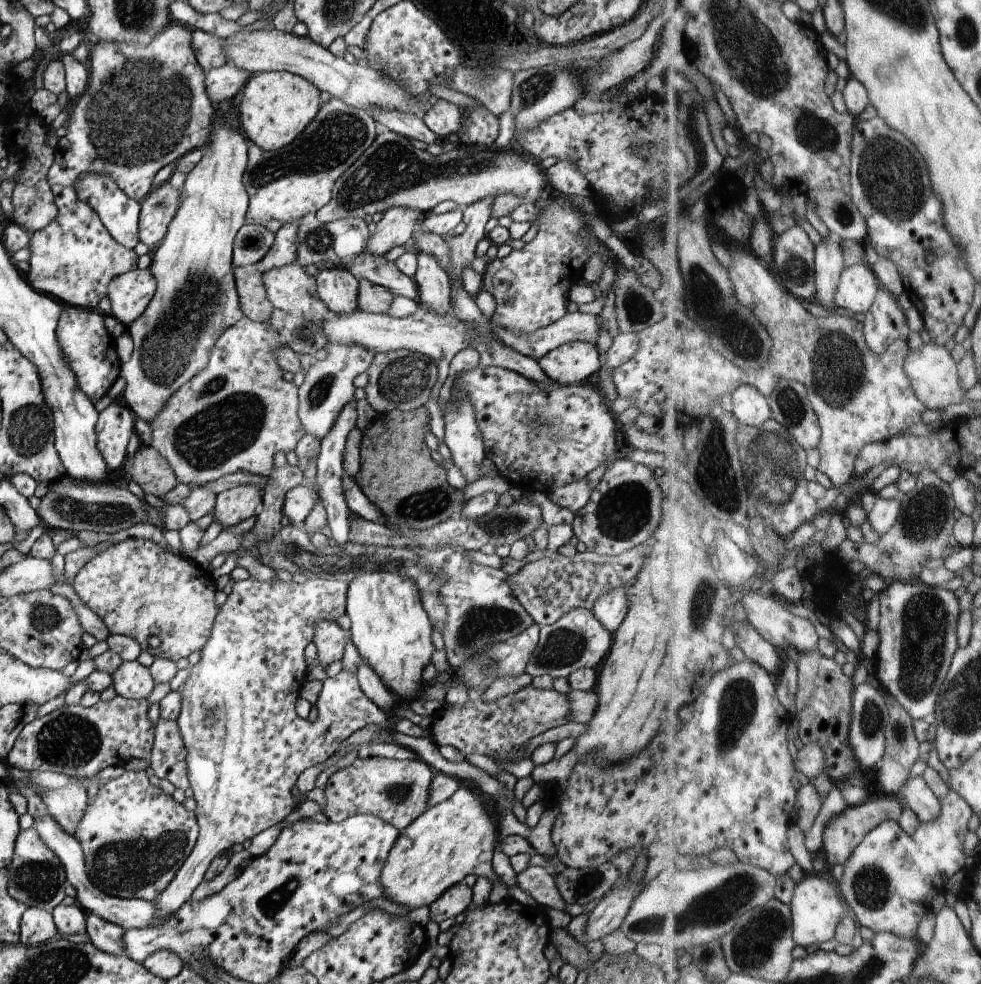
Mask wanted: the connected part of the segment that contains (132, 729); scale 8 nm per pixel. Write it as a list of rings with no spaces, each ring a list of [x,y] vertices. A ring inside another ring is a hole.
[[[118,694],[108,701],[100,699],[91,707],[64,705],[26,724],[5,764],[23,771],[54,771],[90,779],[108,766],[123,767],[132,758],[150,761],[155,724],[148,717],[148,705],[145,698],[127,699]]]

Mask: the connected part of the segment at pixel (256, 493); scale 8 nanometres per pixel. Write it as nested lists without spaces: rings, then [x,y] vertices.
[[[244,485],[218,493],[212,510],[213,520],[218,521],[224,529],[244,522],[255,514],[258,503],[262,501],[262,490],[256,485]]]

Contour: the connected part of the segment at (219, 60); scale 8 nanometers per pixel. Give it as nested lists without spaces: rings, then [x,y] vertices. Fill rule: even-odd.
[[[194,29],[191,32],[191,49],[205,73],[210,69],[221,67],[225,64],[223,40],[198,29]]]

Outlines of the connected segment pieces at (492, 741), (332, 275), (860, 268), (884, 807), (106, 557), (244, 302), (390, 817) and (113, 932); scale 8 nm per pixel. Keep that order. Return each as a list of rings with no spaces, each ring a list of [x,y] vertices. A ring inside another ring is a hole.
[[[530,684],[530,685],[529,685],[529,686],[527,686],[527,687],[526,687],[526,688],[523,688],[523,689],[520,689],[520,690],[519,690],[519,691],[517,691],[517,692],[515,692],[515,693],[509,693],[509,694],[507,694],[507,695],[505,695],[505,696],[502,696],[502,697],[501,697],[501,698],[498,698],[498,700],[496,700],[496,701],[495,701],[495,702],[483,702],[483,701],[482,701],[482,700],[481,700],[481,699],[480,699],[480,697],[479,697],[479,698],[478,698],[478,699],[477,699],[477,700],[470,700],[470,699],[468,699],[468,700],[467,700],[467,702],[466,702],[466,704],[465,704],[465,706],[464,706],[464,708],[457,708],[457,707],[456,707],[456,706],[453,706],[453,705],[452,705],[452,704],[449,704],[449,703],[447,703],[447,702],[444,702],[444,704],[443,704],[443,705],[442,705],[442,707],[441,707],[441,709],[439,709],[439,710],[438,710],[438,712],[437,712],[437,713],[436,713],[436,716],[435,716],[435,717],[434,717],[434,719],[433,719],[433,722],[432,722],[432,725],[431,725],[431,726],[430,726],[430,727],[429,727],[429,729],[430,729],[430,737],[429,737],[429,738],[430,738],[430,739],[431,739],[431,738],[432,738],[432,740],[434,740],[434,743],[435,743],[435,744],[436,744],[436,745],[438,745],[438,747],[441,747],[441,746],[442,746],[442,745],[452,745],[452,746],[455,746],[455,747],[456,747],[456,748],[457,748],[457,749],[458,749],[458,750],[461,750],[461,751],[462,751],[462,752],[463,752],[463,753],[464,753],[464,754],[465,754],[465,756],[466,756],[466,755],[467,755],[467,754],[488,754],[488,755],[490,755],[490,756],[496,756],[496,757],[498,757],[498,756],[499,756],[499,757],[500,757],[500,758],[501,758],[501,759],[502,759],[502,763],[503,763],[503,764],[504,764],[504,763],[508,763],[508,762],[509,762],[509,764],[510,764],[510,766],[512,766],[512,770],[513,770],[513,774],[514,774],[514,776],[516,776],[516,778],[517,778],[517,780],[522,780],[522,778],[528,778],[528,776],[531,776],[531,774],[532,774],[532,770],[534,770],[534,767],[535,767],[535,765],[534,765],[534,764],[533,764],[533,762],[532,762],[532,759],[531,759],[531,756],[529,756],[529,757],[525,757],[525,758],[522,758],[522,759],[521,759],[521,760],[520,760],[520,762],[517,762],[517,763],[516,763],[516,764],[515,764],[515,765],[514,765],[514,766],[513,766],[513,765],[511,765],[511,760],[512,760],[512,759],[514,759],[514,758],[518,758],[518,756],[516,756],[516,755],[515,755],[515,754],[516,754],[516,750],[518,750],[518,748],[520,748],[520,746],[524,746],[524,745],[525,745],[525,744],[527,744],[527,743],[528,743],[528,741],[529,741],[529,740],[530,740],[530,739],[531,739],[531,738],[532,738],[532,737],[534,737],[534,736],[536,736],[536,735],[538,735],[538,734],[544,734],[544,732],[546,732],[546,730],[550,730],[550,728],[558,728],[558,726],[562,726],[562,725],[563,725],[563,724],[568,724],[568,722],[569,722],[569,718],[570,718],[570,717],[571,717],[571,702],[570,702],[570,701],[569,701],[569,698],[568,698],[568,695],[567,695],[567,694],[564,694],[564,693],[560,693],[560,692],[558,692],[558,691],[555,691],[555,690],[554,690],[554,689],[550,689],[550,690],[546,690],[546,689],[544,689],[544,690],[536,690],[536,689],[535,689],[535,688],[534,688],[534,687],[532,687],[532,686],[531,686],[531,684]]]
[[[337,267],[335,269],[322,269],[322,273],[316,277],[317,293],[327,304],[330,312],[337,315],[349,315],[357,310],[359,295],[359,280],[348,268]]]
[[[870,263],[849,266],[844,271],[843,283],[835,302],[850,312],[867,313],[875,305],[882,286],[883,282]]]
[[[884,794],[880,797],[871,797],[866,804],[854,805],[841,814],[833,816],[824,829],[824,849],[828,856],[830,866],[846,864],[854,856],[856,849],[885,822],[899,820],[906,808],[902,808],[900,797]]]
[[[129,537],[102,549],[80,569],[73,586],[80,600],[104,621],[110,634],[129,636],[142,650],[150,652],[154,657],[174,662],[182,657],[187,658],[191,652],[202,650],[210,638],[216,615],[221,609],[214,601],[216,580],[208,570],[192,563],[180,552],[168,552],[158,543],[146,538]],[[152,635],[160,638],[161,644],[157,648],[148,644],[148,637]]]
[[[254,264],[233,267],[233,271],[242,312],[253,321],[268,321],[273,313],[273,304],[261,279],[262,272]]]
[[[364,751],[358,754],[350,766],[338,768],[322,787],[326,796],[326,806],[324,806],[323,813],[330,821],[335,823],[339,823],[354,815],[361,815],[362,813],[376,815],[384,822],[395,826],[401,831],[428,808],[427,798],[434,772],[434,769],[421,758],[416,761],[398,760],[370,755]]]
[[[90,913],[86,918],[87,934],[90,942],[103,953],[124,957],[125,942],[124,931],[121,926],[104,920],[101,916]]]

